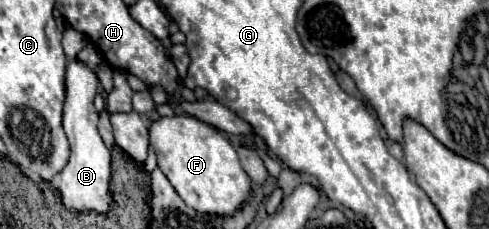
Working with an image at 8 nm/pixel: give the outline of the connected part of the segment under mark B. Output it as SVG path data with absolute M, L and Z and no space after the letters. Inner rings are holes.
M70 59L66 65L66 101L64 101L64 117L62 127L70 143L70 159L66 167L56 175L52 186L62 193L62 203L70 211L84 211L94 209L98 213L106 213L110 207L110 151L104 145L96 125L98 125L98 111L94 109L94 95L98 91L98 77L86 63L78 59Z

